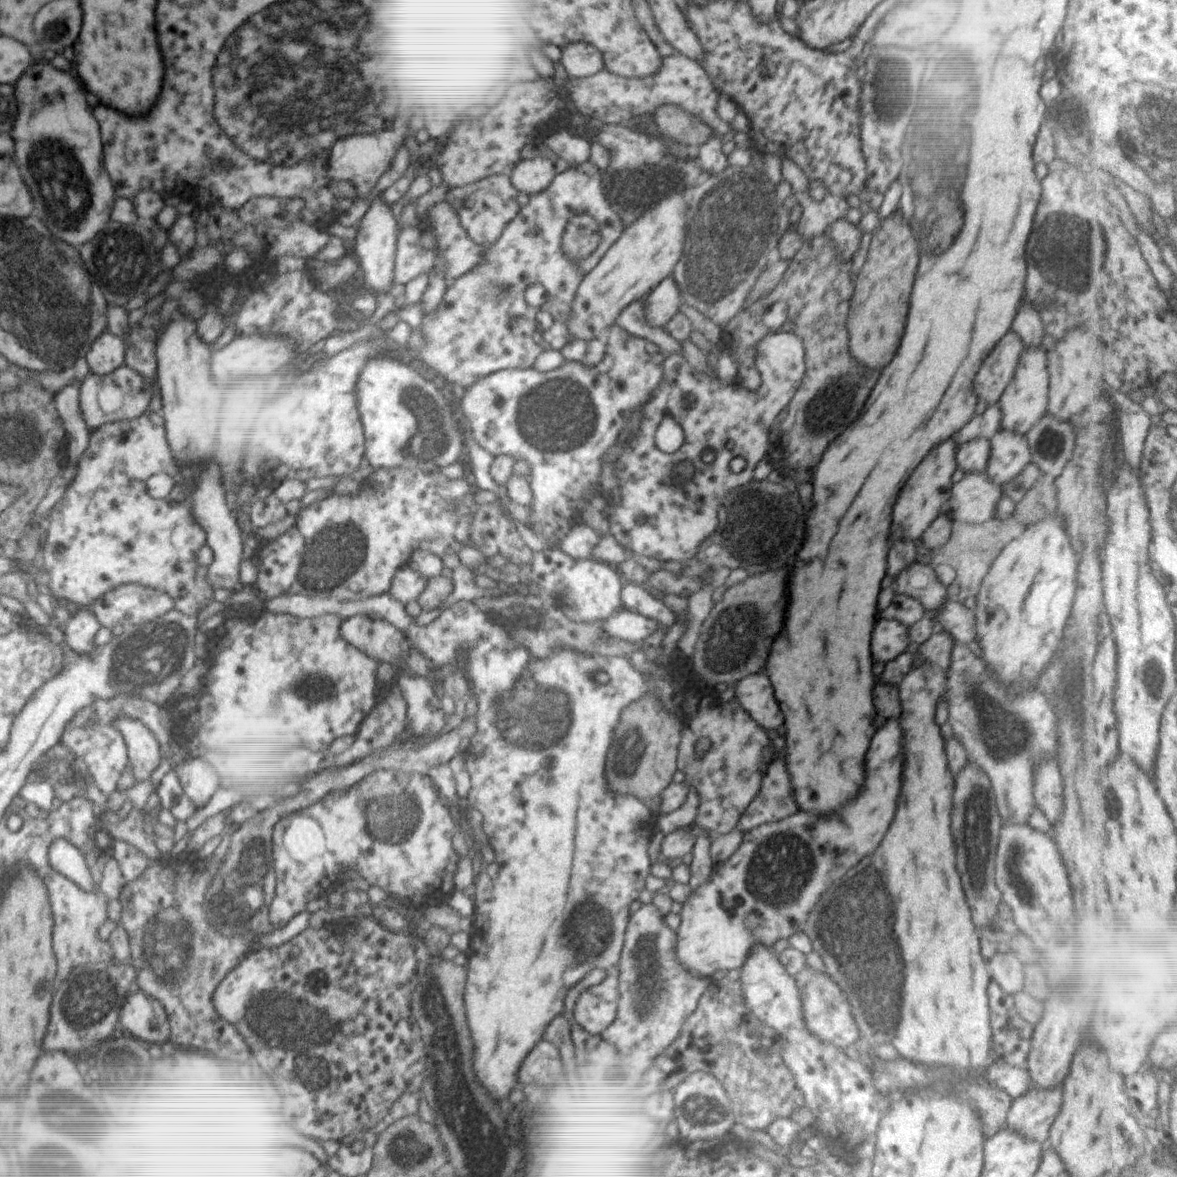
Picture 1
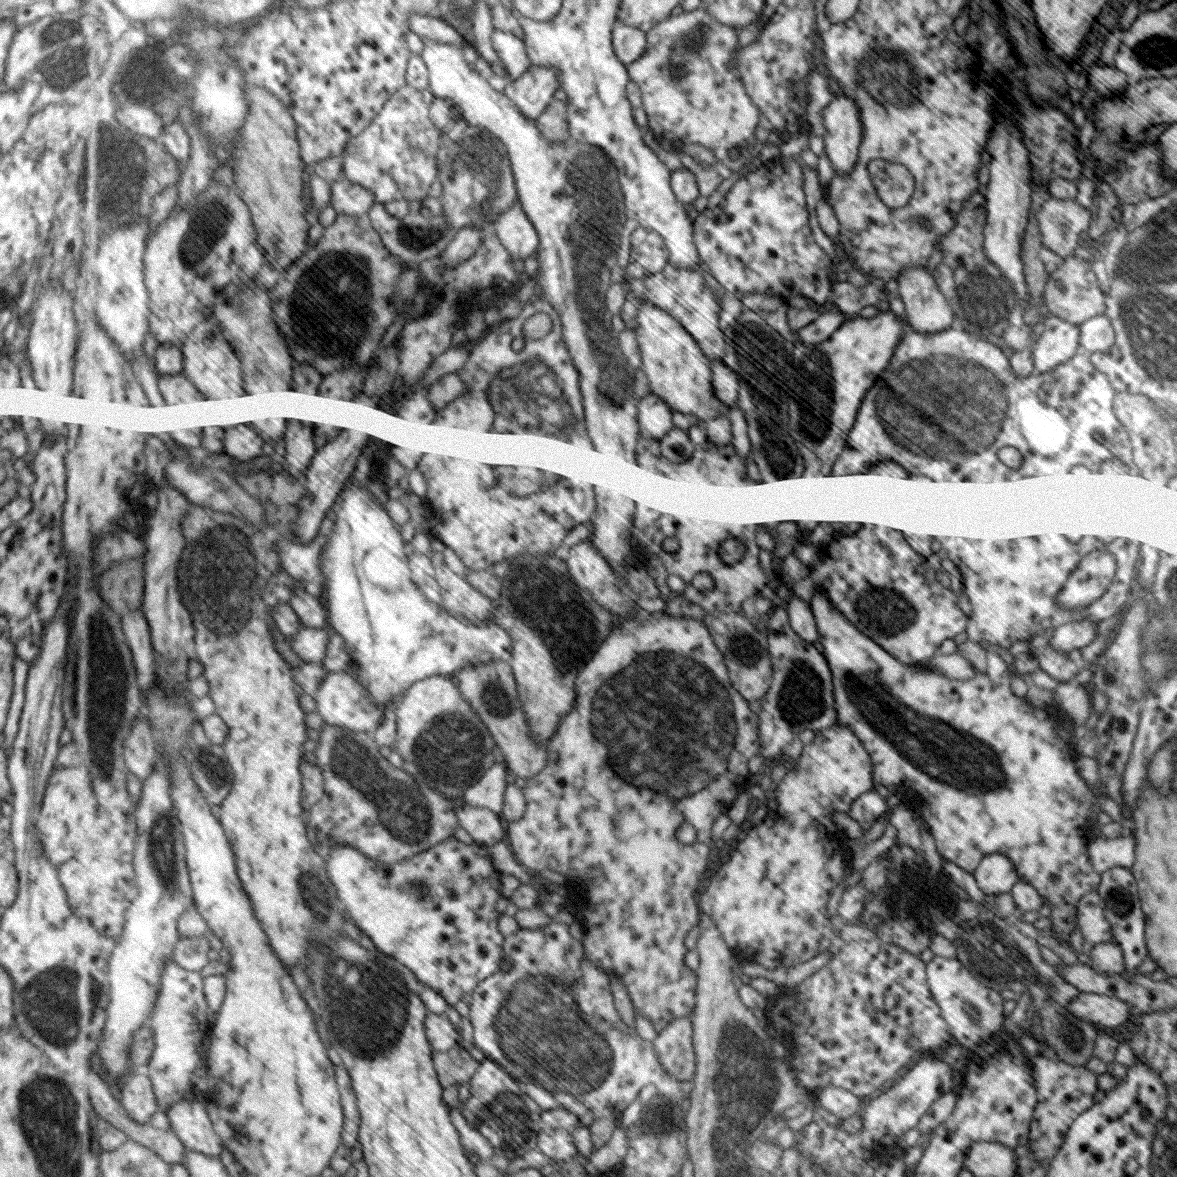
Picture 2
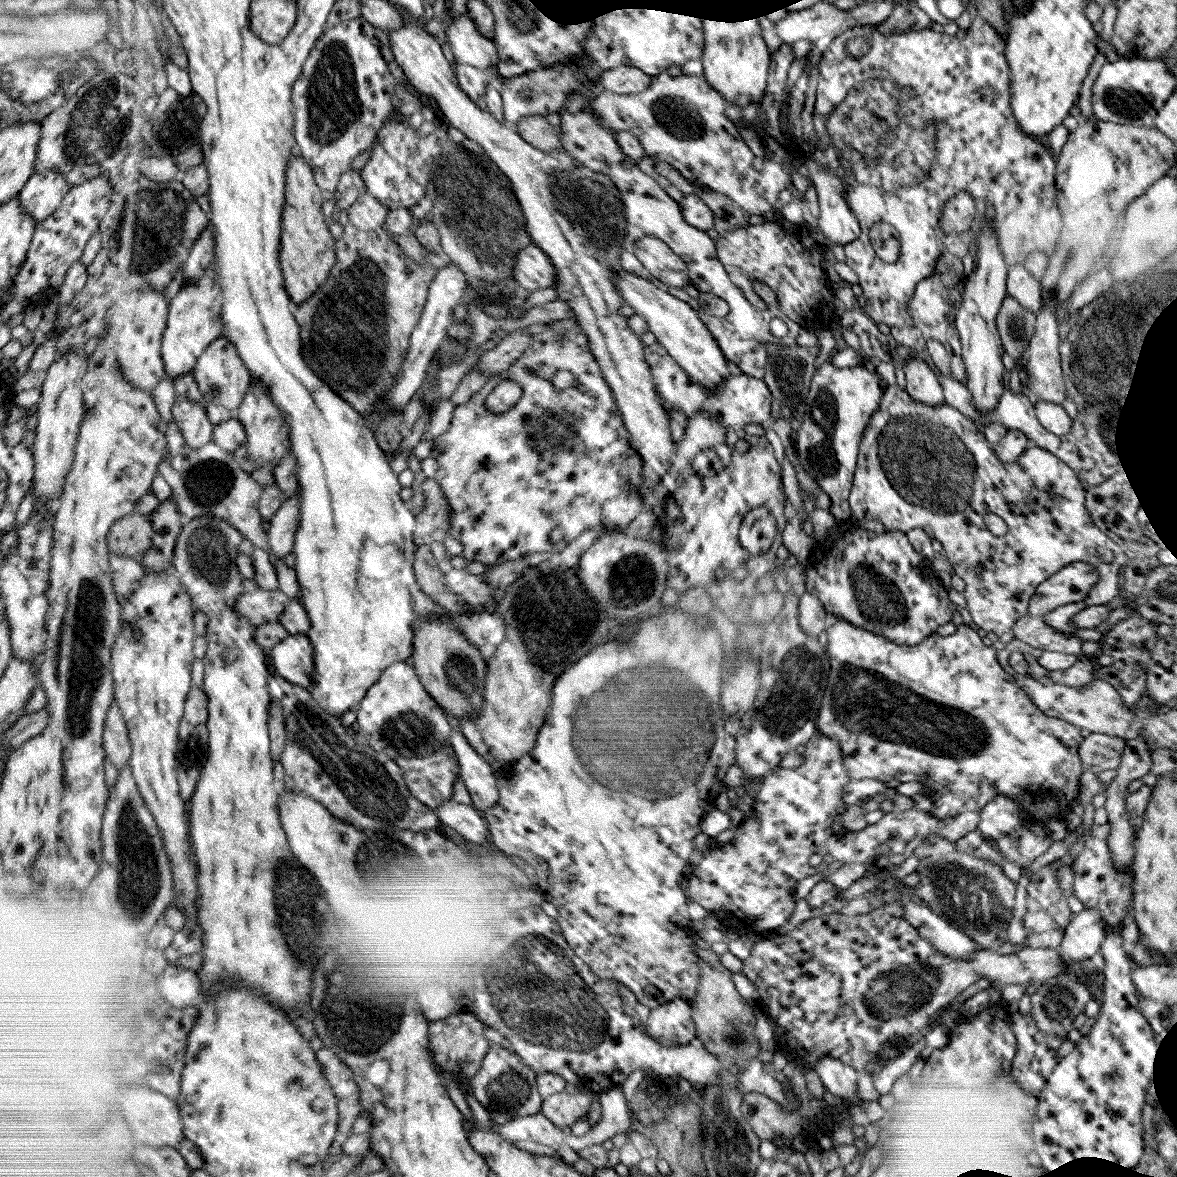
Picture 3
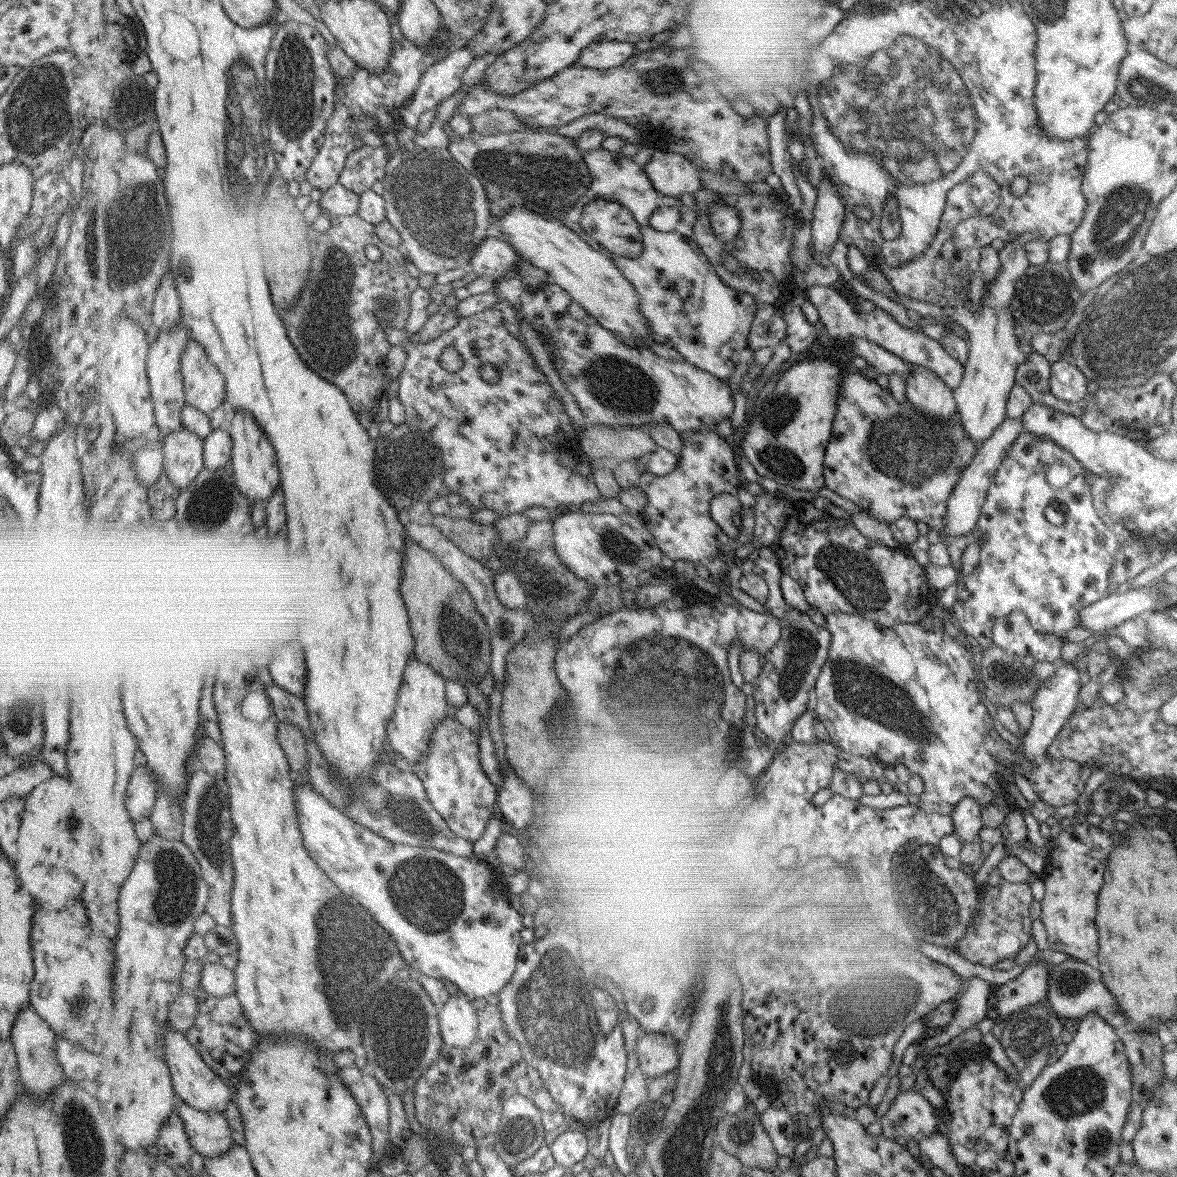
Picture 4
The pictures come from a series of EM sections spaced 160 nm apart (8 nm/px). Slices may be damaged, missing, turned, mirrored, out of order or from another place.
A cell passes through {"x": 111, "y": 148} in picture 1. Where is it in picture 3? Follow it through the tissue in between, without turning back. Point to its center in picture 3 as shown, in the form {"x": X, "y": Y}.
{"x": 921, "y": 116}

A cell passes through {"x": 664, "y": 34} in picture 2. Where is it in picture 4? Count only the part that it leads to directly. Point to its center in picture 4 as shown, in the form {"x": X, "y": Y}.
{"x": 654, "y": 87}

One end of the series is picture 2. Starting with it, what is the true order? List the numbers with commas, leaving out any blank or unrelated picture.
2, 3, 4, 1

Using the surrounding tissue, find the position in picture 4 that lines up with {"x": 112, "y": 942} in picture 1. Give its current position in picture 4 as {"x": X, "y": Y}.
{"x": 1039, "y": 934}

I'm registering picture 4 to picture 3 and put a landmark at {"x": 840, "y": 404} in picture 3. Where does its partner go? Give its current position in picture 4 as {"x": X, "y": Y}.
{"x": 823, "y": 401}

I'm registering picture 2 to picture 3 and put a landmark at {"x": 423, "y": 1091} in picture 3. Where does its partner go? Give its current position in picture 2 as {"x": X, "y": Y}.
{"x": 419, "y": 1115}

